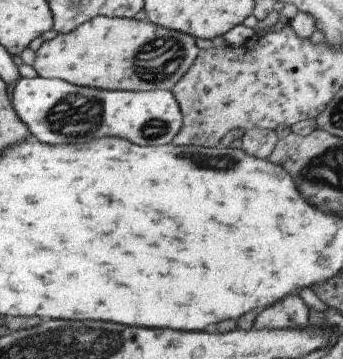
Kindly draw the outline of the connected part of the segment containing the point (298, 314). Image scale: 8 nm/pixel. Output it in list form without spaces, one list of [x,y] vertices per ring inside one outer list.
[[[289,297],[289,301],[281,301],[281,305],[273,305],[273,309],[265,309],[259,315],[255,329],[295,329],[309,327],[311,311],[301,297]]]

